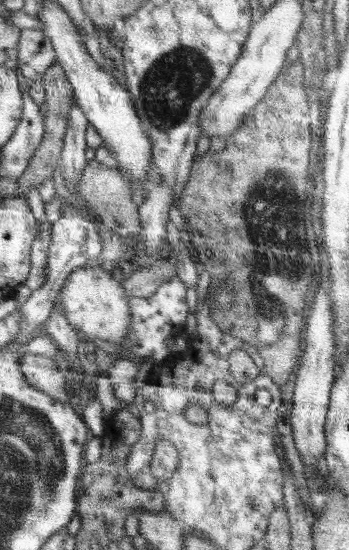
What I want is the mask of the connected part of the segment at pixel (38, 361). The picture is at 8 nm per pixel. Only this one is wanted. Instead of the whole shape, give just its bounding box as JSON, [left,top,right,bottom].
[21,355,69,401]

